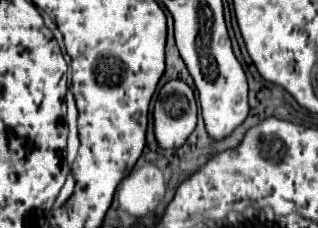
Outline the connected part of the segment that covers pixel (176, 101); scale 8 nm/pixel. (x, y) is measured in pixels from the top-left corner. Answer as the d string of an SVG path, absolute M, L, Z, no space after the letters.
M168 81L154 105L154 133L162 149L182 147L196 129L196 101L184 81Z

